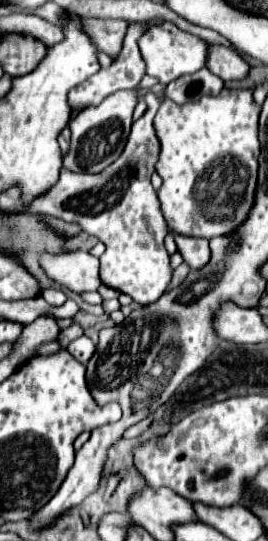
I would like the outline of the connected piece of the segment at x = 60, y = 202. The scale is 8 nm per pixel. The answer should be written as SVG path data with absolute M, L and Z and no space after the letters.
M149 92L149 94L145 94L145 102L149 106L145 116L141 116L137 122L133 122L133 130L131 130L125 150L111 166L107 166L99 174L75 174L67 168L61 168L59 182L49 192L35 198L35 202L29 206L29 212L39 212L39 214L47 214L53 218L61 218L69 224L79 224L79 228L83 232L97 236L107 246L105 254L101 256L101 274L99 274L101 282L119 290L121 294L131 296L133 302L139 302L143 306L159 300L159 296L169 286L171 272L173 272L169 266L169 254L163 246L163 238L167 234L167 224L159 210L157 194L151 186L151 174L155 172L155 162L159 156L159 140L153 130L153 116L157 114L159 100L155 94Z

